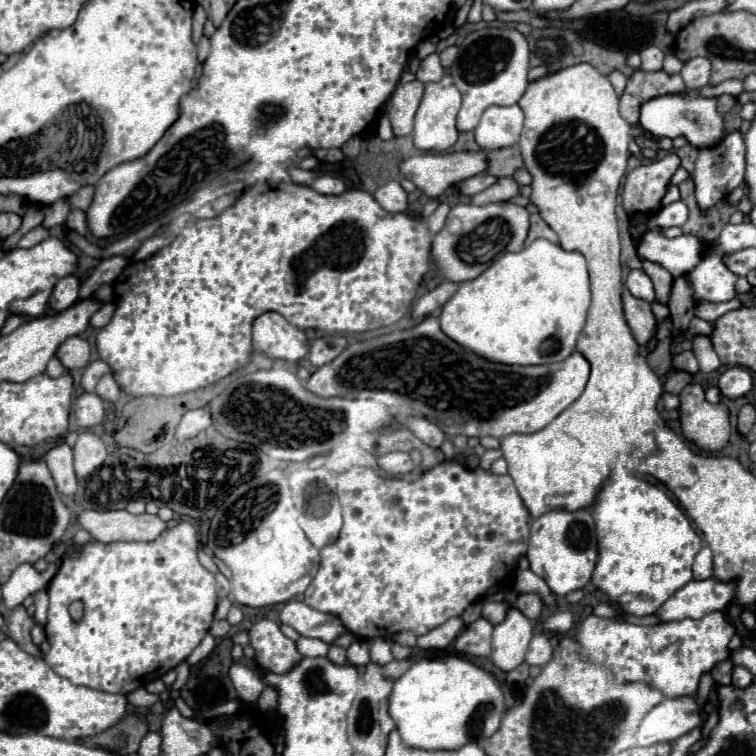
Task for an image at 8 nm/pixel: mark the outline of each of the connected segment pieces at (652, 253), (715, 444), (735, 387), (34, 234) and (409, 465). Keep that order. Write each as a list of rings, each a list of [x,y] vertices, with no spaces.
[[[649,229],[639,237],[635,245],[641,261],[651,261],[665,267],[673,277],[689,273],[695,265],[701,263],[701,251],[705,251],[707,241],[681,235],[675,239],[667,239],[659,229]]]
[[[689,383],[681,393],[681,429],[683,435],[705,451],[721,451],[729,443],[729,411],[723,403],[709,403],[697,383]]]
[[[729,367],[719,377],[719,389],[729,399],[743,397],[751,389],[751,375],[749,375],[749,371],[743,369],[743,367]]]
[[[37,225],[35,229],[31,229],[31,231],[17,243],[17,247],[21,247],[21,249],[33,247],[33,245],[37,245],[39,241],[43,241],[43,239],[47,239],[47,237],[49,237],[49,229],[43,227],[43,225]]]
[[[401,451],[379,457],[379,465],[383,471],[387,471],[391,475],[403,475],[403,473],[411,473],[415,469],[409,453],[401,453]]]

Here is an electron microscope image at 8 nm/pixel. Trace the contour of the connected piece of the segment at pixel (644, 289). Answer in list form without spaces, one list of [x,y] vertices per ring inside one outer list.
[[[639,269],[629,273],[629,277],[625,281],[625,287],[629,289],[629,293],[633,297],[639,297],[639,299],[645,299],[645,301],[653,301],[655,299],[655,291],[653,291],[651,279]]]

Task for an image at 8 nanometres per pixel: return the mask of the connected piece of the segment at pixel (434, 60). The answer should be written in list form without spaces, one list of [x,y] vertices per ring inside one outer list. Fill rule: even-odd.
[[[431,53],[421,61],[421,67],[417,69],[417,79],[423,83],[431,83],[431,81],[439,81],[445,75],[445,69],[441,67],[439,55]]]

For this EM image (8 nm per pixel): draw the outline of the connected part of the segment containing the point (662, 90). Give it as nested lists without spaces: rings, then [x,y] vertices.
[[[637,69],[629,81],[627,87],[619,99],[619,113],[621,117],[631,123],[637,125],[639,121],[639,105],[651,97],[659,97],[659,95],[667,95],[667,93],[683,93],[687,91],[687,87],[683,85],[681,75],[669,75],[663,69],[661,71],[641,71]]]

